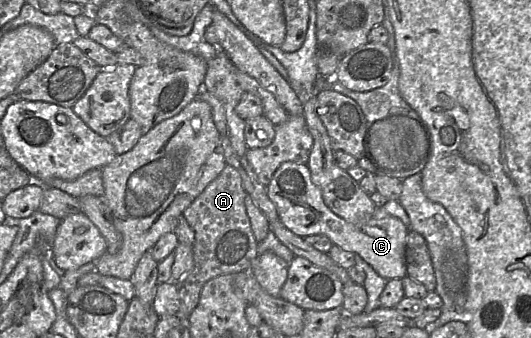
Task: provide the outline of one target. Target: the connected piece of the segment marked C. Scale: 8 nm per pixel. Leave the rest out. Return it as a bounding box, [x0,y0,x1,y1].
[266,162,409,279]

